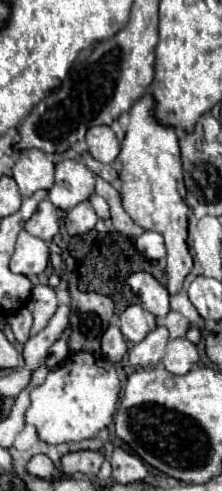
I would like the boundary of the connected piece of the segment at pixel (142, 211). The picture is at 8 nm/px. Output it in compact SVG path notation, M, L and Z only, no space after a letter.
M141 98L131 108L131 122L125 134L125 140L121 142L121 154L119 160L123 164L119 172L121 180L121 198L123 208L127 214L141 224L143 228L155 230L163 234L165 246L167 246L167 290L171 296L181 292L183 282L187 274L193 268L193 256L189 252L187 244L187 204L185 204L185 184L183 184L183 170L181 170L181 158L179 158L179 142L173 128L161 126L153 120L153 98Z

